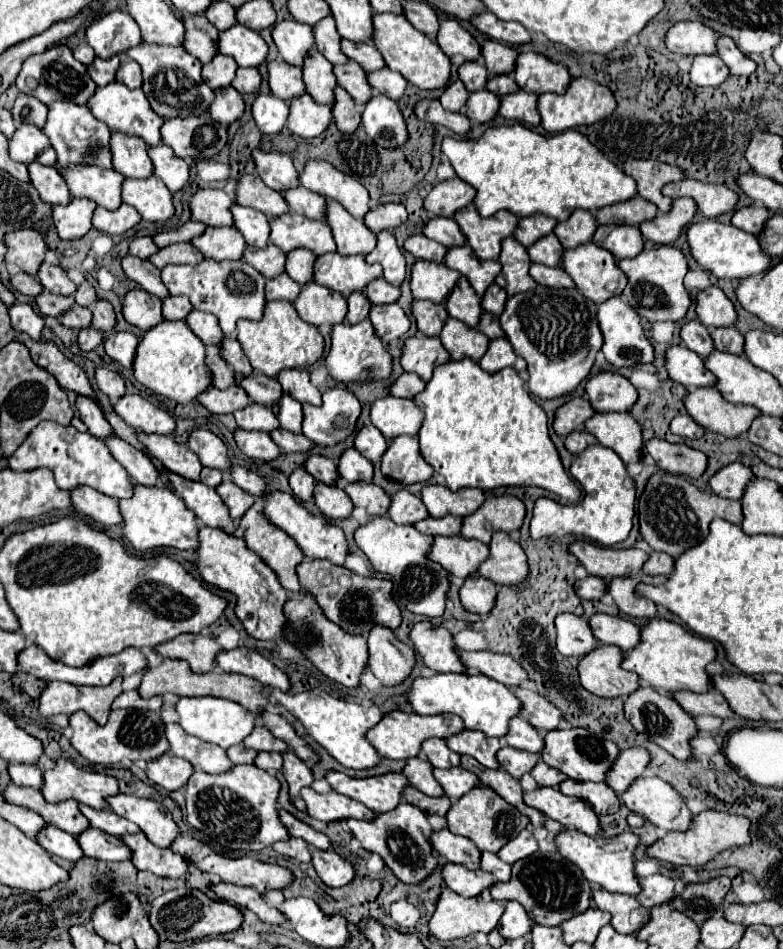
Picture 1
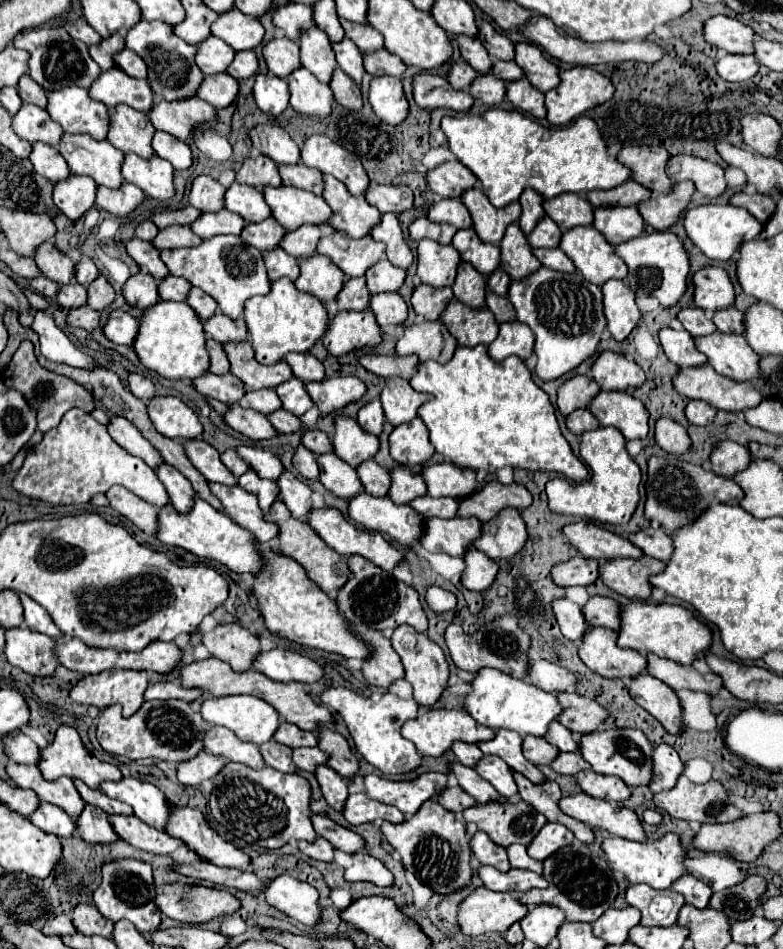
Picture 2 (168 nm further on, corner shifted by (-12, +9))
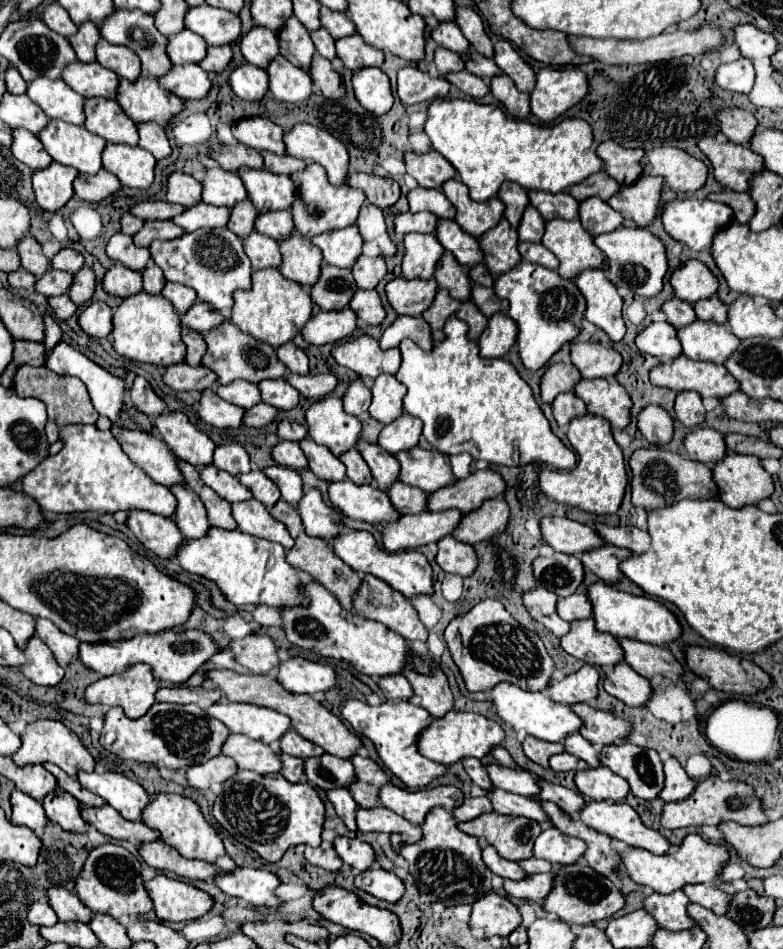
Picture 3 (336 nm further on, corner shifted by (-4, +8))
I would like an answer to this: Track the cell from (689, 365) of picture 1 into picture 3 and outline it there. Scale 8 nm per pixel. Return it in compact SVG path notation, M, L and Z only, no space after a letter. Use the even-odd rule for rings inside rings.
M651 322L637 334L635 344L641 352L649 352L661 362L669 362L681 354L677 330L669 322Z

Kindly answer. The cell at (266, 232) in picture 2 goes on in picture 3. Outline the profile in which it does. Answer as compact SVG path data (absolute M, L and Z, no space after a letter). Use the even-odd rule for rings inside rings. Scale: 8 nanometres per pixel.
M243 200L241 204L235 204L231 208L231 216L227 222L227 228L235 232L239 238L245 238L249 232L253 232L253 220L257 218L257 208L249 200Z

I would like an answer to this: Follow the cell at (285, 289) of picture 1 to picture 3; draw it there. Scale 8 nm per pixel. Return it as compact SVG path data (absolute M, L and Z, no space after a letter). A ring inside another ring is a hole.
M253 230L249 236L243 238L243 250L251 260L253 270L261 270L261 268L279 268L281 264L281 252L279 252L279 244L277 240L259 234L257 230Z

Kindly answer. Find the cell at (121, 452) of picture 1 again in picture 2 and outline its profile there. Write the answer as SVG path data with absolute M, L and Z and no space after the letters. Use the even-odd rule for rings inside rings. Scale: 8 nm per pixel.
M161 463L155 469L155 473L157 473L159 481L165 485L169 499L171 499L171 505L177 511L187 511L195 499L195 491L193 491L191 483L175 467L171 467L167 463Z

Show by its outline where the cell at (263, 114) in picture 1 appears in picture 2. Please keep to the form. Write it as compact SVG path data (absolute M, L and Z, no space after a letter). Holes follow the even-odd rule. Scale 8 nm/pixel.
M273 73L255 77L253 95L259 109L271 117L281 115L289 107L289 85Z

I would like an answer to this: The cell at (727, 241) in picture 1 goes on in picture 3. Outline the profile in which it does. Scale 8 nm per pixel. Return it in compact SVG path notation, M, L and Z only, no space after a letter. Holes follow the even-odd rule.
M697 198L671 200L671 202L663 204L663 212L661 212L665 232L673 240L685 242L691 250L703 250L703 248L711 246L715 232L719 228L725 228L725 224L729 224L731 218L733 218L733 210L729 210L725 204L711 202L711 200L697 200Z

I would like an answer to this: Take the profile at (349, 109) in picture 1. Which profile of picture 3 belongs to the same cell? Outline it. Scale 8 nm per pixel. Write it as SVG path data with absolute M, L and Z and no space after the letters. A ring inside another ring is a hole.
M319 54L313 56L309 76L311 76L313 84L323 92L323 96L329 96L333 100L345 96L345 86L341 82L341 76L333 70L331 62L325 60L323 56L319 56Z

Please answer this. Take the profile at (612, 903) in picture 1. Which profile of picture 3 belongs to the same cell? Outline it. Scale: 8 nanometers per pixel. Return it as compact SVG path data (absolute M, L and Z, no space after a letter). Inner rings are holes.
M677 890L669 896L651 894L645 900L645 908L657 918L661 928L673 930L673 932L697 926L693 918L687 914L687 906L689 906L689 898L685 896L683 890Z

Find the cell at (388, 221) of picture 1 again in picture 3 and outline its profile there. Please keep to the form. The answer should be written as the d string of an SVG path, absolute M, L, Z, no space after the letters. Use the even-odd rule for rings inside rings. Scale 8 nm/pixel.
M351 172L347 174L347 184L353 188L361 188L367 200L379 208L393 206L399 200L399 184L393 178L379 178L373 174Z

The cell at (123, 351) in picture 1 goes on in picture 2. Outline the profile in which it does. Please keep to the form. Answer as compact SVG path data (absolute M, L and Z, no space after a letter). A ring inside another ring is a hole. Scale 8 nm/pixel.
M113 311L103 327L103 333L117 345L133 347L133 341L137 337L137 327L139 327L139 321L135 317L131 317L125 311Z

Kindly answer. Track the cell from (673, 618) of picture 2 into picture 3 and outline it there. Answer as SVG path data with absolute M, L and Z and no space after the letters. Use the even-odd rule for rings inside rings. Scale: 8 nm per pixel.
M593 582L587 586L587 596L593 604L593 620L595 626L601 632L607 632L611 636L629 636L647 644L669 644L675 638L679 638L681 634L681 626L677 622L677 618L673 616L673 612L669 612L659 600L649 598L649 596L633 596L627 592L617 590L611 584L605 582Z

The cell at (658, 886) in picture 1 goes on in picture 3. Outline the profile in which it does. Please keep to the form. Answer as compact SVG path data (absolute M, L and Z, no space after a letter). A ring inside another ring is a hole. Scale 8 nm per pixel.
M689 884L683 890L685 890L685 894L689 896L691 902L701 904L701 906L713 910L715 914L727 914L727 910L729 910L731 896L725 894L723 890L719 890L717 886L711 886L711 884Z

